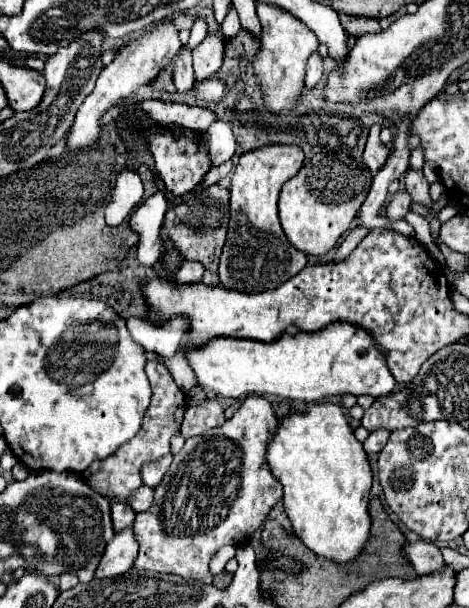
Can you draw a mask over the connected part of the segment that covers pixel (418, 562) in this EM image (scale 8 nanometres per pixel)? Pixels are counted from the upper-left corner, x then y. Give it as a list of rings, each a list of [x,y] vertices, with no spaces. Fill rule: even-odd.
[[[433,542],[405,544],[405,556],[411,560],[411,564],[419,576],[429,576],[429,574],[441,572],[445,568],[441,550]]]

